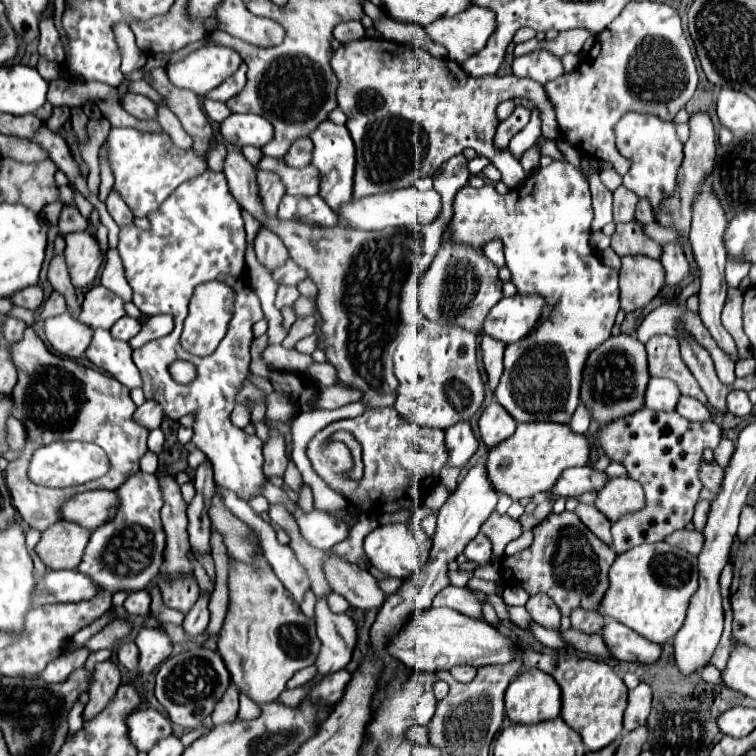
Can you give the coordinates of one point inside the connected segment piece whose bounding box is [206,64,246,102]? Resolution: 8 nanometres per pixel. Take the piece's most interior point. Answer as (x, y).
(231, 87)

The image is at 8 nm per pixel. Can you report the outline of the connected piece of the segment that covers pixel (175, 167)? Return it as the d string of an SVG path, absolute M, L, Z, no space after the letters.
M110 128L106 138L106 160L114 174L114 190L138 218L146 218L150 212L158 210L182 182L206 170L206 162L200 160L194 150L180 150L170 138L156 138L156 134L138 132L134 128Z

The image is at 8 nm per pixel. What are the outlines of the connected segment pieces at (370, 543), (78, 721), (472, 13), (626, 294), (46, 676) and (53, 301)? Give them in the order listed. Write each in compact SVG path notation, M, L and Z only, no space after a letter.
M420 514L414 516L406 524L388 524L388 526L378 526L364 538L364 552L370 560L370 564L380 570L386 576L392 578L406 578L414 576L420 568L424 568L428 554L430 554L430 544L432 540L422 532L420 528Z
M76 702L74 704L74 712L70 712L70 718L68 718L68 722L70 722L70 734L76 734L76 732L80 732L82 730L82 712L84 712L84 706L80 704L80 702Z
M472 4L458 16L436 20L424 30L434 42L442 44L450 52L450 60L462 64L466 58L478 54L486 46L486 40L494 34L494 28L494 12Z
M624 256L620 268L620 308L632 312L644 308L664 286L666 272L662 272L660 260L650 260L650 256Z
M78 648L76 652L72 652L72 654L68 654L68 656L58 656L56 660L52 660L46 668L44 668L44 672L42 674L36 674L36 678L38 680L46 680L48 684L52 684L52 682L62 682L62 680L66 680L74 670L78 670L78 668L82 668L84 664L86 664L86 658L88 658L88 650L84 650L84 648Z
M52 292L52 296L40 306L40 318L50 318L50 316L58 316L58 314L62 314L62 312L66 312L66 302L64 302L64 298L58 294L58 292Z

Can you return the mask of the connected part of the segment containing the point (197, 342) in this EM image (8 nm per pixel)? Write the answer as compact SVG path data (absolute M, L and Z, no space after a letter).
M206 282L200 284L194 290L194 296L190 300L188 316L184 320L184 330L182 330L182 346L196 356L208 356L216 350L220 338L224 338L228 320L232 318L232 302L234 302L234 292L226 284L218 282Z

